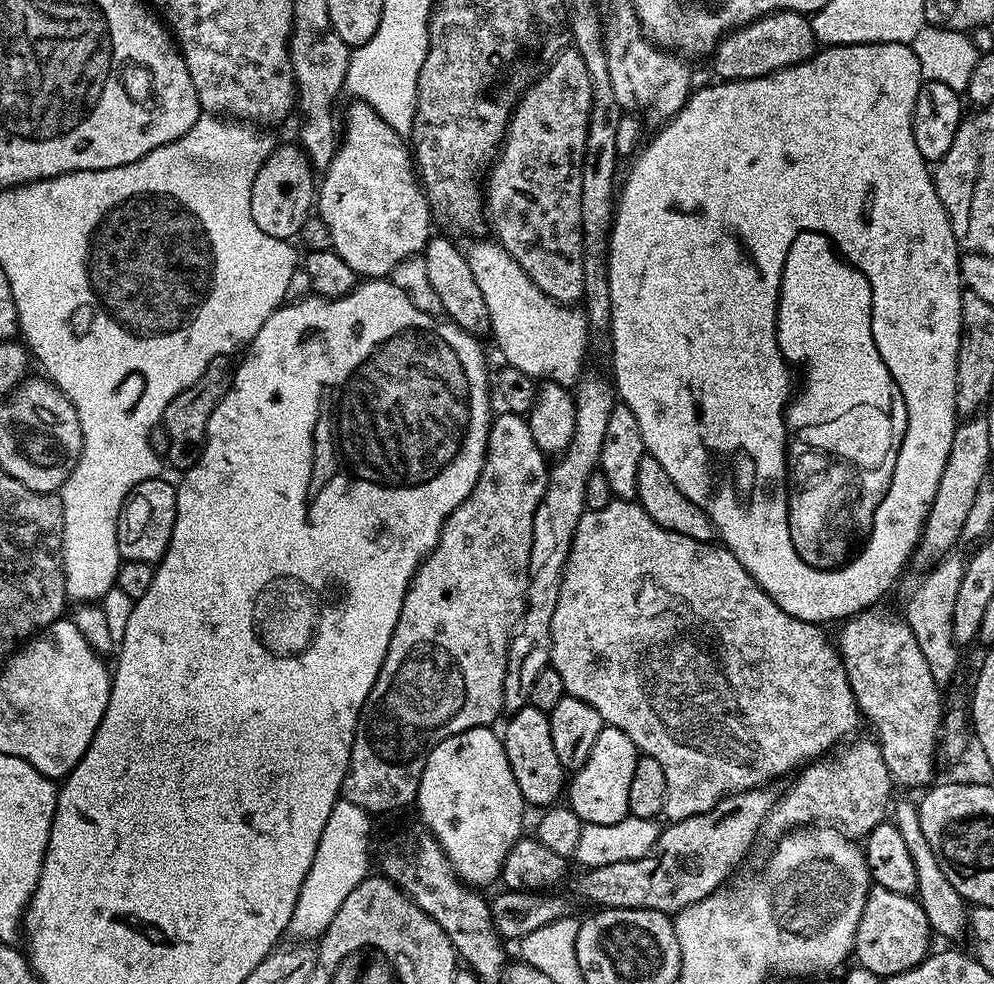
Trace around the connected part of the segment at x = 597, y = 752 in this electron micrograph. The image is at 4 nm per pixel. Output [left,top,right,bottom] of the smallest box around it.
[566,727,638,824]

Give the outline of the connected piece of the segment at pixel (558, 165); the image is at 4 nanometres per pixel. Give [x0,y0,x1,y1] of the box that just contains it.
[486,46,591,306]

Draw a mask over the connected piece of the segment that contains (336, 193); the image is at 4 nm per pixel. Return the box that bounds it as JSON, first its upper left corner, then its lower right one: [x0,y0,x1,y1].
[318,102,434,277]

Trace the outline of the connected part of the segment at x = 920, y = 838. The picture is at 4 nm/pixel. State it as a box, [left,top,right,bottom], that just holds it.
[890,799,970,940]

